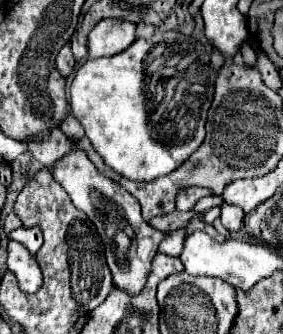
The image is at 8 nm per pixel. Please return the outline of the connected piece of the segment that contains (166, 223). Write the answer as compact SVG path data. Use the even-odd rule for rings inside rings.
M171 212L171 214L165 214L165 216L157 216L157 218L151 218L149 224L151 228L155 230L161 230L161 232L173 232L173 230L179 230L183 228L189 218L191 218L193 212Z

